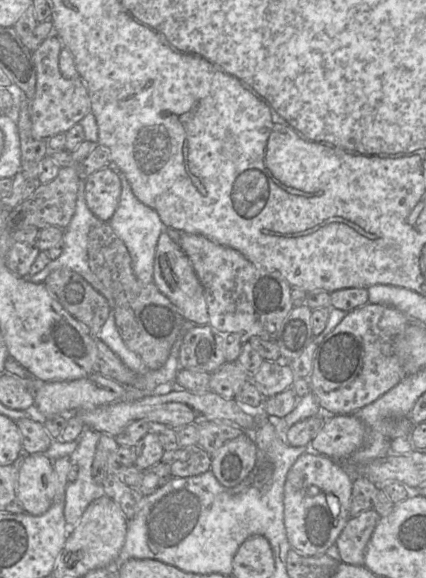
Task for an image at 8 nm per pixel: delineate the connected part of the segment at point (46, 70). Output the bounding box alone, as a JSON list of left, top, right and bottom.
[30,35,91,140]

